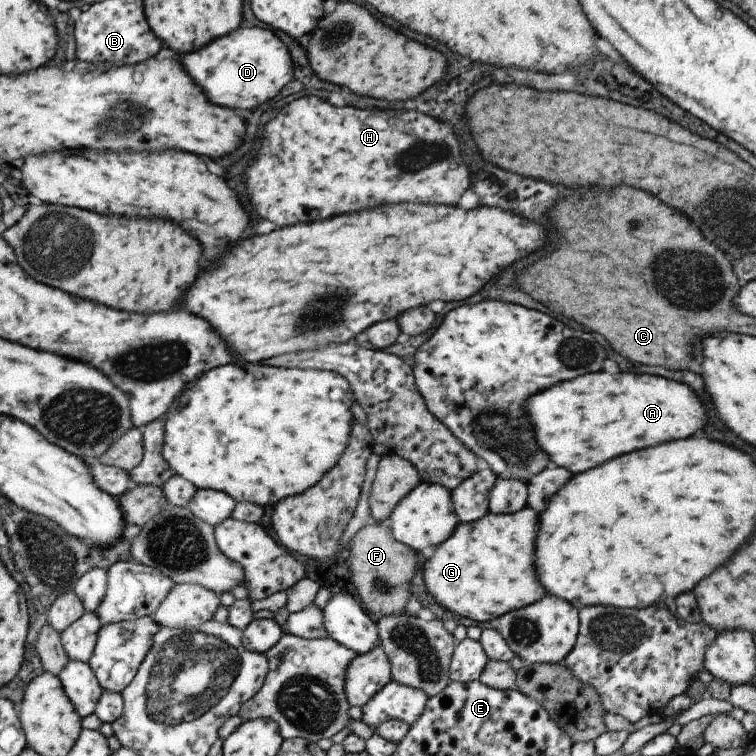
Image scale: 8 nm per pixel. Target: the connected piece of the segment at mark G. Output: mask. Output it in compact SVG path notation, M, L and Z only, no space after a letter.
M521 508L508 515L487 513L475 522L457 523L451 536L427 552L419 571L427 592L451 614L484 623L507 612L519 610L547 595L533 572L533 538L537 514Z

